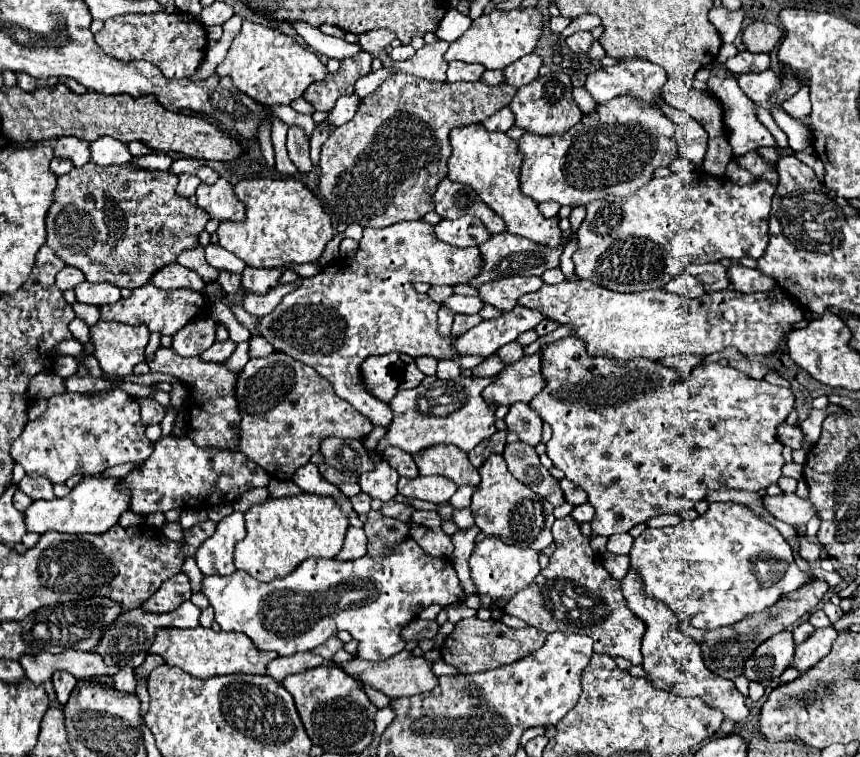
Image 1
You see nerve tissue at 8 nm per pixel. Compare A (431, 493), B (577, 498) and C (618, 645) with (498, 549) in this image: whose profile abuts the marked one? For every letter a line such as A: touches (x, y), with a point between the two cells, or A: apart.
A: apart
B: apart
C: touches (526, 587)

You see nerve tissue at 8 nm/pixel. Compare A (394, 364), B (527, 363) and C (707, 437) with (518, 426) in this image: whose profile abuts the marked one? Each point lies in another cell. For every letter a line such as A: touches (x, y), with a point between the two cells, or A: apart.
A: apart
B: touches (518, 402)
C: touches (536, 412)

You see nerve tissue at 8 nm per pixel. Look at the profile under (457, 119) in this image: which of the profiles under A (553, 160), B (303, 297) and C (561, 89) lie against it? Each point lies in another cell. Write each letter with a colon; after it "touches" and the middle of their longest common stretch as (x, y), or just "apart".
A: apart
B: touches (392, 224)
C: touches (512, 97)

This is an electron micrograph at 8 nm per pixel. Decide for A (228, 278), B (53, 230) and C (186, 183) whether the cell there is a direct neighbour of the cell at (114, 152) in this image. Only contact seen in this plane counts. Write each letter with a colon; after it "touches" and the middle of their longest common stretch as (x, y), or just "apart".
A: apart
B: touches (108, 165)
C: apart

